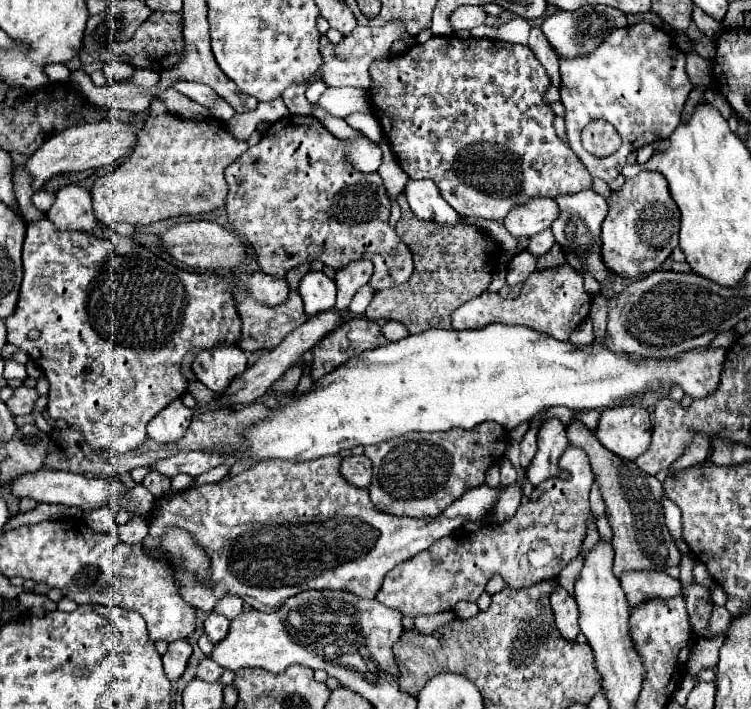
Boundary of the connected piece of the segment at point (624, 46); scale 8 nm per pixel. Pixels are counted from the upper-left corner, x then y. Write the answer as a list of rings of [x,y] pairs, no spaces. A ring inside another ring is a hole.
[[[652,23],[628,25],[628,29],[614,29],[592,53],[560,59],[560,97],[566,107],[566,133],[572,151],[584,163],[592,177],[604,181],[614,179],[626,165],[630,151],[658,139],[668,139],[680,125],[680,113],[692,91],[686,75],[686,53],[678,49],[676,41]],[[674,89],[676,89],[676,121],[674,121]],[[592,119],[606,119],[622,137],[622,145],[608,157],[588,153],[580,143],[580,131]]]

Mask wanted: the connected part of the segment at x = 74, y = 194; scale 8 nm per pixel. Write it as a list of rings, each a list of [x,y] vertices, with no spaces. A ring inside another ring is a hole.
[[[64,185],[56,191],[56,201],[48,209],[46,217],[60,231],[86,231],[98,229],[100,223],[94,217],[92,197],[80,185]]]

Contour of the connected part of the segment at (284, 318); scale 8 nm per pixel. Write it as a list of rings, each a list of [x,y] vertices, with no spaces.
[[[236,285],[236,307],[242,319],[242,335],[240,335],[240,349],[244,351],[260,351],[260,349],[274,349],[276,345],[280,345],[280,341],[292,333],[294,329],[298,329],[300,325],[304,325],[308,321],[308,315],[304,313],[304,305],[300,301],[300,293],[298,291],[290,291],[288,301],[284,301],[284,305],[260,305],[258,301],[252,301],[252,297],[248,297],[246,289],[240,289]]]

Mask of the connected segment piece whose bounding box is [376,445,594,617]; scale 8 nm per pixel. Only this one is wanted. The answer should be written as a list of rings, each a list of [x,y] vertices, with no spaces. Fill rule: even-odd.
[[[568,445],[568,449],[560,455],[558,461],[560,471],[564,477],[550,477],[542,481],[540,485],[534,487],[530,501],[526,505],[520,505],[516,515],[510,521],[504,521],[502,525],[494,527],[482,527],[476,533],[462,535],[462,537],[442,537],[440,541],[434,541],[428,551],[420,551],[412,559],[396,565],[392,571],[382,581],[382,587],[376,595],[376,599],[392,609],[402,611],[404,615],[416,617],[416,615],[428,615],[428,613],[440,613],[440,611],[450,611],[458,601],[476,601],[480,593],[484,591],[486,583],[494,577],[500,575],[508,587],[520,589],[520,587],[532,587],[540,581],[552,581],[558,577],[558,573],[580,553],[580,545],[584,543],[586,531],[588,531],[588,493],[590,485],[594,479],[594,473],[590,469],[588,457],[582,449]]]

